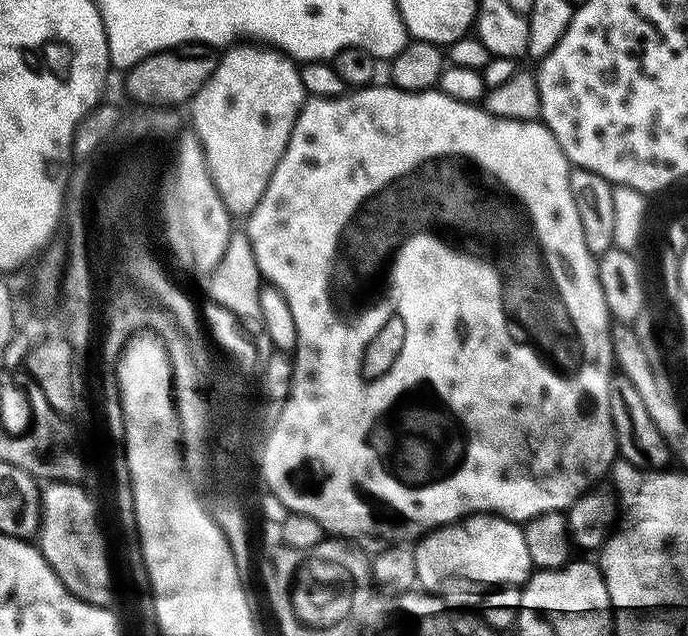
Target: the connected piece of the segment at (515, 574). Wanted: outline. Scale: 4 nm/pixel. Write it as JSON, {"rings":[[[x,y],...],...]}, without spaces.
{"rings":[[[477,514],[455,524],[445,524],[419,537],[417,544],[420,545],[415,545],[414,551],[419,587],[448,600],[468,596],[472,588],[496,590],[501,586],[523,585],[534,571],[523,527],[502,516]]]}

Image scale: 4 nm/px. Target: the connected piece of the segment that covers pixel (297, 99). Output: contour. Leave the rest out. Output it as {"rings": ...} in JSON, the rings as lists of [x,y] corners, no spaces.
{"rings":[[[240,42],[229,47],[217,59],[214,74],[190,102],[191,131],[200,139],[208,173],[211,174],[214,186],[224,199],[229,212],[244,218],[258,206],[272,180],[278,162],[284,157],[290,142],[290,134],[305,103],[306,93],[297,61],[285,56],[283,52],[271,46],[261,46],[256,42]]]}

